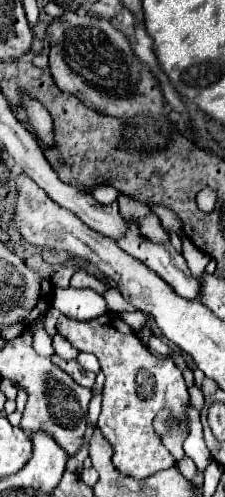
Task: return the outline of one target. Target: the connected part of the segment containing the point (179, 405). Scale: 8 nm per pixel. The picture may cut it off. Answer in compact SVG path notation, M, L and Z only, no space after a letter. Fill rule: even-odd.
M105 312L101 318L87 322L61 314L57 320L57 332L79 352L91 352L99 358L105 374L105 388L97 426L113 448L115 468L123 476L145 480L159 470L175 466L175 458L171 458L159 438L159 432L153 428L153 420L159 410L169 408L169 412L187 412L187 406L191 406L183 374L173 360L157 358L115 312Z

